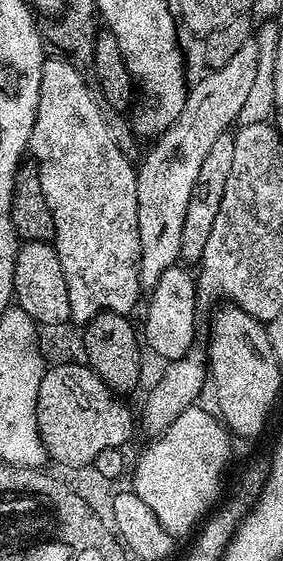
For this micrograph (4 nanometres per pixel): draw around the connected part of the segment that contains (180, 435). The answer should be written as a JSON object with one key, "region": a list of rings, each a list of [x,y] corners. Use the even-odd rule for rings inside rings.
{"region":[[[193,404],[181,411],[181,415],[177,415],[177,419],[173,419],[173,423],[169,423],[169,427],[158,434],[152,440],[155,442],[139,457],[147,472],[143,481],[147,490],[142,494],[145,503],[149,511],[157,515],[157,521],[176,539],[182,539],[195,524],[196,528],[220,500],[219,480],[223,477],[227,452],[231,449],[227,442],[229,433],[222,420],[210,408],[199,408],[198,404]]]}

